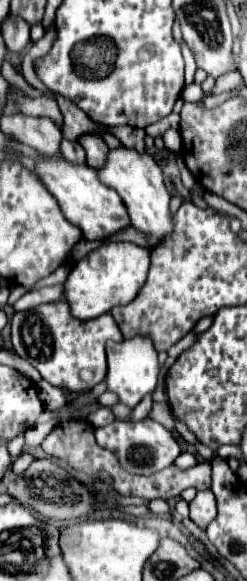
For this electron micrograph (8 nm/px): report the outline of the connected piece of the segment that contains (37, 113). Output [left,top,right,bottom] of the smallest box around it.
[20,97,62,125]

